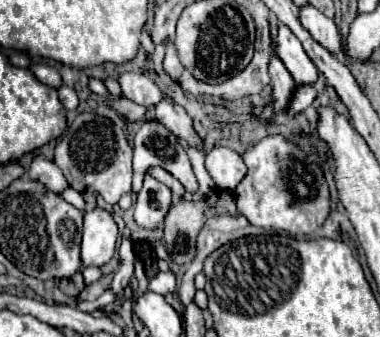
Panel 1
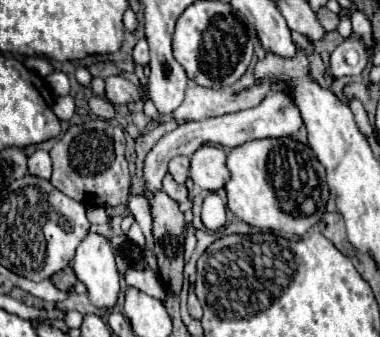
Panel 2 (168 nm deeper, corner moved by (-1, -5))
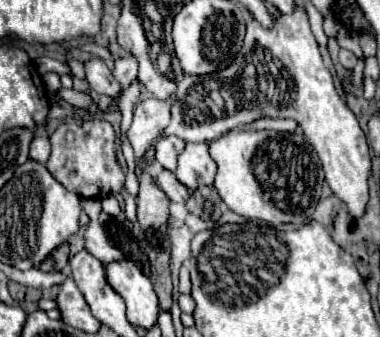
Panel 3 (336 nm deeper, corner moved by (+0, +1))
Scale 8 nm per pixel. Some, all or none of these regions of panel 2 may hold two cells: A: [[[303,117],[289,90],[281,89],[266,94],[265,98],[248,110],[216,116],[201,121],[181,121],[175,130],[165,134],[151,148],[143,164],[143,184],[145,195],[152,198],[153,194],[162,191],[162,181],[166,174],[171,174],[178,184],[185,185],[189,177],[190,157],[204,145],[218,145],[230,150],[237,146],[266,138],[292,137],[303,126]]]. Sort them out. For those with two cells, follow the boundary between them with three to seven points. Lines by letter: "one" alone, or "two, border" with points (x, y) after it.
A: two, border (189, 157), (181, 154), (175, 155), (168, 162), (168, 172)

